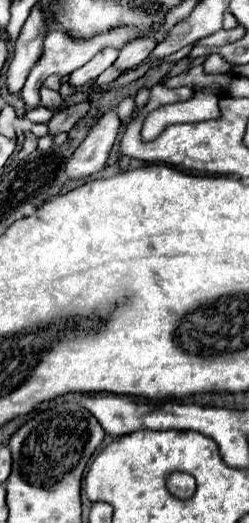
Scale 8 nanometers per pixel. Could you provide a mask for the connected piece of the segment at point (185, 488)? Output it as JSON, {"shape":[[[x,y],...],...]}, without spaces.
{"shape":[[[173,473],[169,477],[167,487],[177,499],[189,499],[195,493],[195,479],[187,473]]]}

